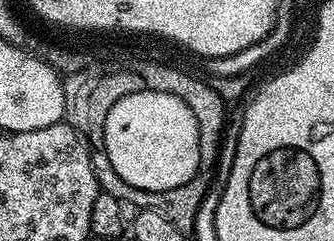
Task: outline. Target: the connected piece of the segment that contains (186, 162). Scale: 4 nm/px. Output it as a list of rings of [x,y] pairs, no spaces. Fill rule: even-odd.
[[[146,89],[117,99],[109,107],[102,134],[101,149],[107,153],[109,163],[133,187],[167,191],[188,183],[200,172],[197,119],[172,93]]]

